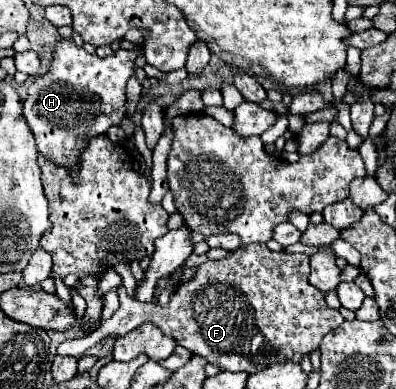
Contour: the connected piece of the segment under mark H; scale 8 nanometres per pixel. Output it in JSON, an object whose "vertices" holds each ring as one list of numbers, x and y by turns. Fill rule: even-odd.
{"vertices":[[61,39,55,47,49,73,33,79,23,101,23,117,35,135,39,153,49,161,73,167,79,151,85,147,85,139,103,135,111,125,119,125,127,115,125,83,133,75,139,55,139,49,117,49,109,57,99,59,77,47,73,39],[97,89,101,95,97,95]]}

